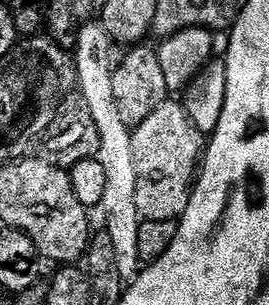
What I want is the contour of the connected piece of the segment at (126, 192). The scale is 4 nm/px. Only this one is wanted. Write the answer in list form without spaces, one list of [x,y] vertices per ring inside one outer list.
[[[100,21],[85,23],[75,36],[75,43],[74,58],[78,94],[86,101],[86,105],[90,105],[90,113],[94,116],[94,123],[98,125],[100,137],[98,158],[102,169],[106,169],[106,197],[102,204],[102,211],[108,214],[106,233],[110,241],[114,241],[114,253],[118,253],[118,273],[126,281],[131,281],[142,270],[138,253],[138,229],[142,220],[136,204],[138,173],[132,148],[133,128],[128,127],[126,121],[122,121],[122,117],[118,114],[118,104],[114,102],[114,85],[112,84],[114,69],[110,65],[110,49],[114,44],[108,38],[108,31],[104,28],[103,22]]]

